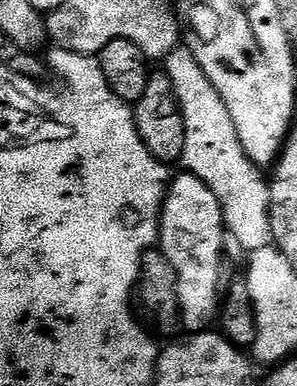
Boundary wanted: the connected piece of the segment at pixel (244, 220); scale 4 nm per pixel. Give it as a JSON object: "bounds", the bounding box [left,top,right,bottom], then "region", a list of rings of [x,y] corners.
{"bounds":[162,46,271,252],"region":[[[187,46],[175,48],[163,61],[162,68],[170,82],[174,82],[174,94],[186,122],[183,171],[202,178],[202,182],[214,190],[214,198],[218,198],[224,215],[227,235],[236,239],[238,247],[248,252],[271,249],[269,181],[248,157],[246,150],[242,150],[242,142],[238,138],[234,118],[230,118],[230,110],[226,110],[226,102],[222,102],[218,90],[214,90],[202,66],[198,66],[198,58]]]}

